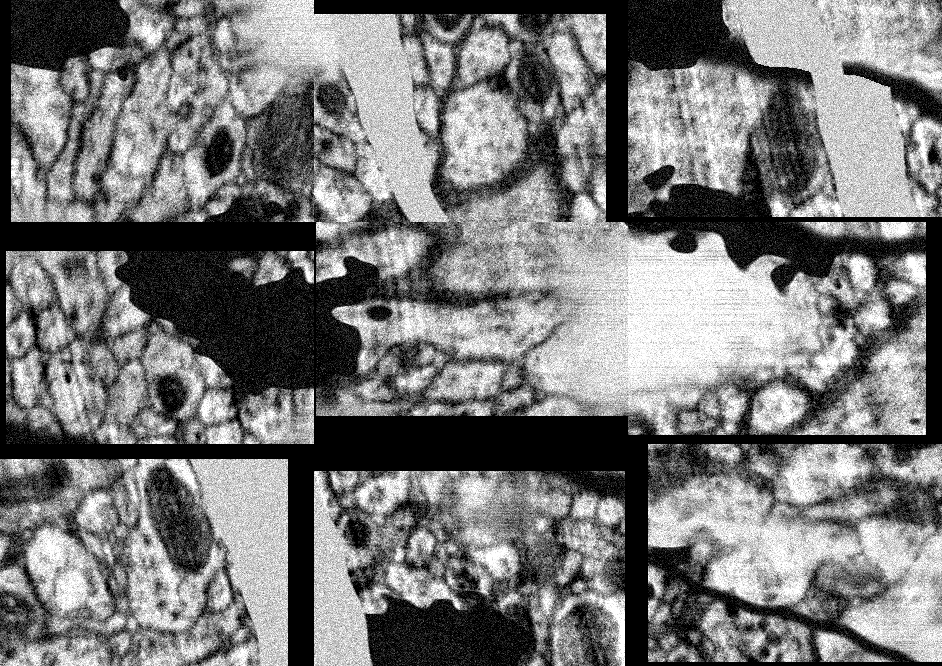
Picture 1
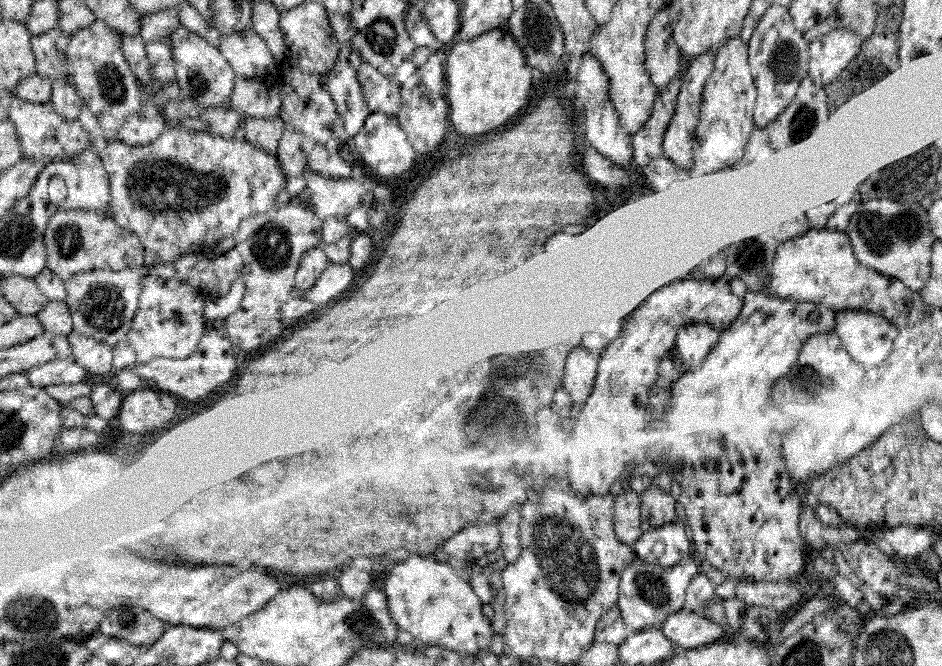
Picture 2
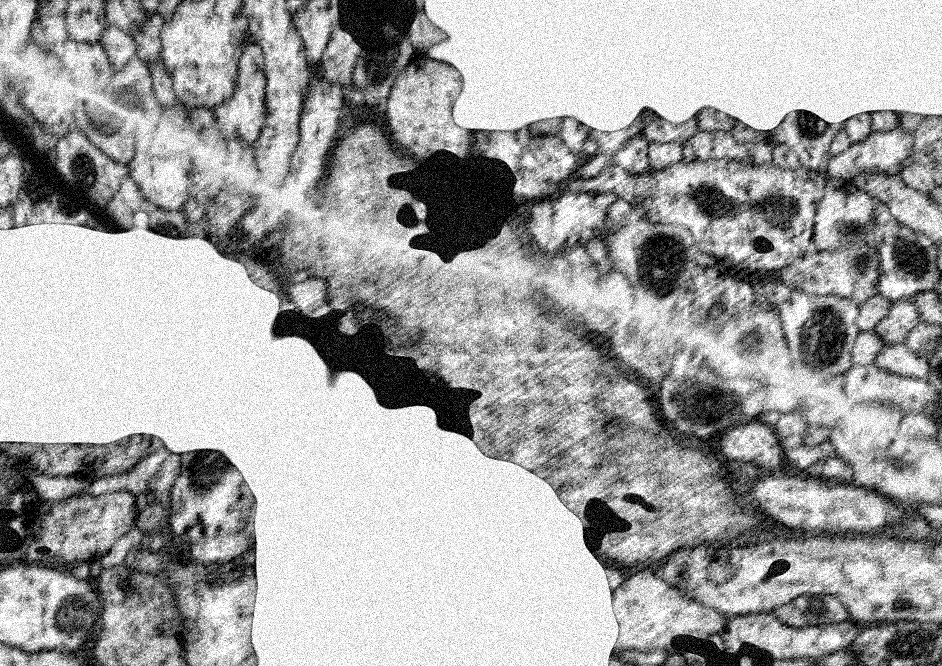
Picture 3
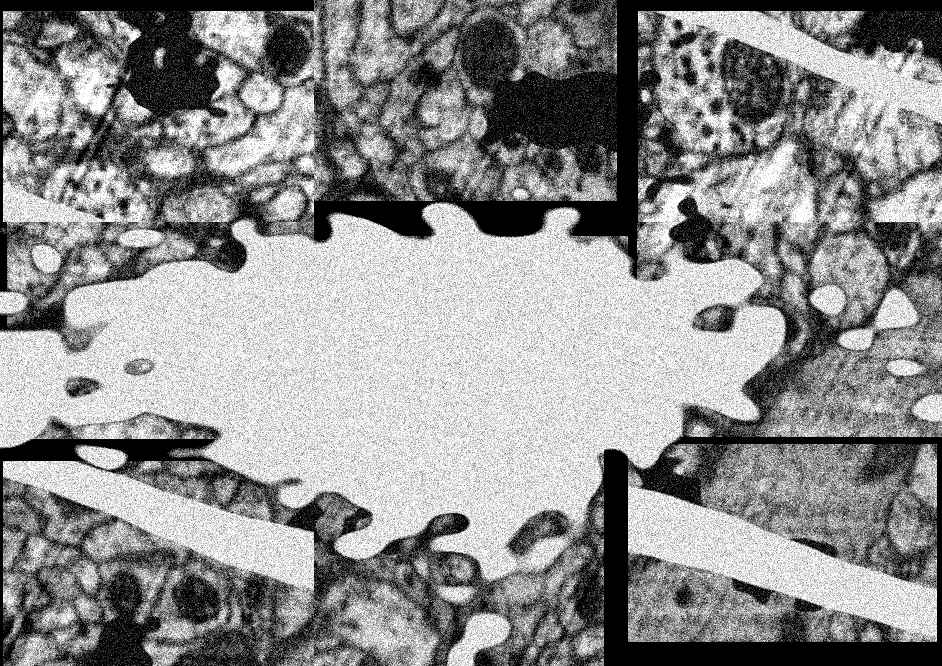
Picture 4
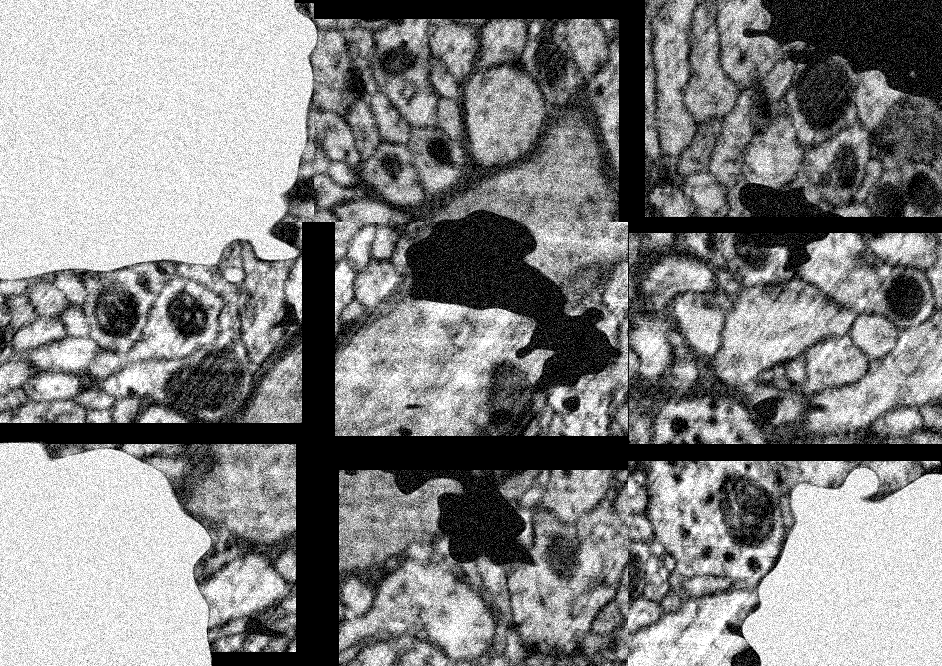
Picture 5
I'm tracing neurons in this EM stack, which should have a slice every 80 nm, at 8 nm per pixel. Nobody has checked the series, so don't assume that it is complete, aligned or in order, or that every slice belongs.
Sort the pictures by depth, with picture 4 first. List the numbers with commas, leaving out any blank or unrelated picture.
4, 5, 3, 2, 1

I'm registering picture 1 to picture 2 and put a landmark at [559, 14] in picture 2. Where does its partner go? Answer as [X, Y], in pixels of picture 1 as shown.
[558, 62]

